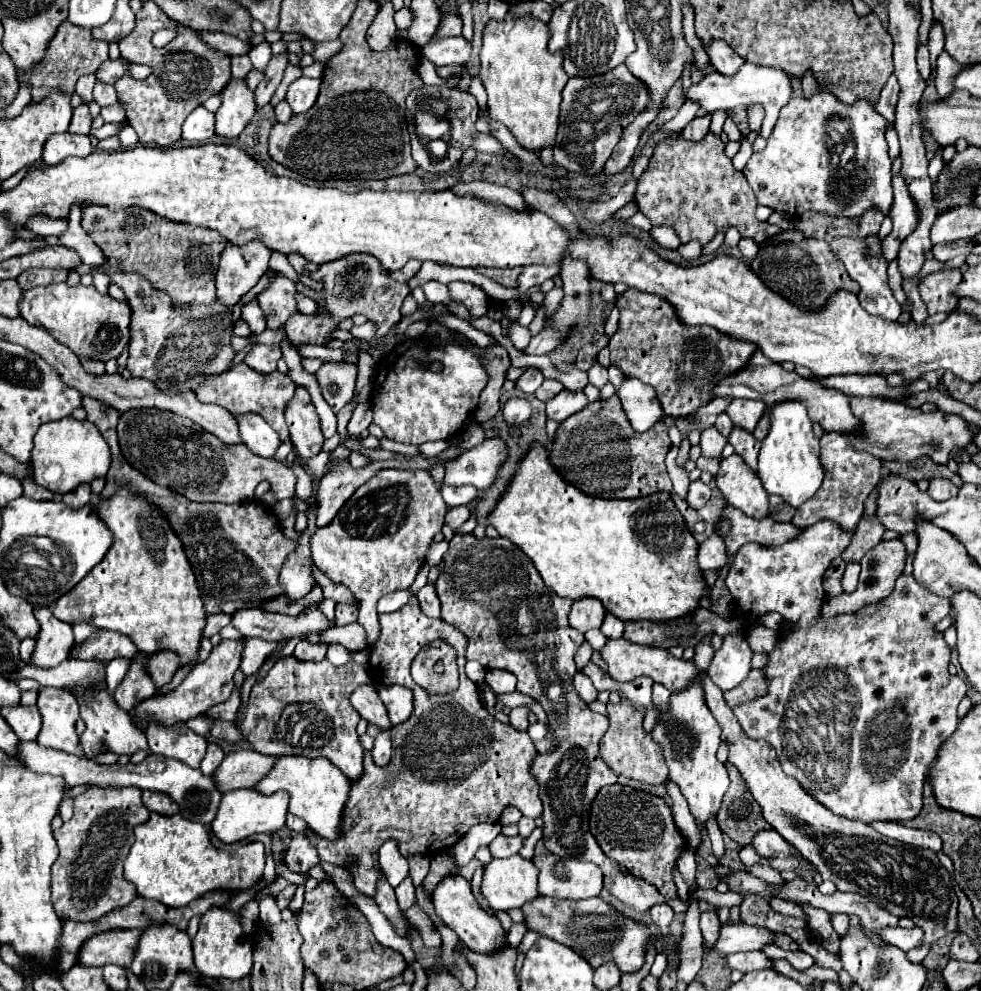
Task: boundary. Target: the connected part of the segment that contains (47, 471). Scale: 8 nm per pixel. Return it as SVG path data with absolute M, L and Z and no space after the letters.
M67 416L39 428L31 450L31 464L37 484L52 492L65 494L75 490L79 482L93 482L95 478L105 476L111 464L111 452L99 430L95 430L89 420L79 422L73 416Z

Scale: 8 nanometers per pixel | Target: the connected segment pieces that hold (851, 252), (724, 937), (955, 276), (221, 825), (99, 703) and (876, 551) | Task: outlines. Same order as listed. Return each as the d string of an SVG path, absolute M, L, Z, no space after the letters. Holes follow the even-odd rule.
M835 238L831 242L831 250L835 250L835 254L843 260L847 274L859 282L861 290L859 290L859 302L861 306L879 318L885 320L897 320L901 314L901 306L897 304L889 284L887 284L887 260L883 258L881 250L879 250L879 238L867 238L867 240L855 240L855 238Z
M727 924L721 928L719 942L713 946L713 950L719 950L723 954L753 952L753 950L763 950L769 944L775 944L775 936L771 930L755 928L747 924L739 924L739 926Z
M955 268L939 270L921 278L919 294L929 314L935 314L939 310L955 310L957 298L951 294L951 286L959 284L959 278L961 278L961 272Z
M233 790L223 794L219 812L215 816L215 820L211 822L215 836L223 842L223 844L235 844L243 838L249 838L251 834L271 834L279 828L283 828L287 824L287 808L289 808L289 794L287 792L275 792L271 796L265 796L257 790Z
M85 678L85 680L75 682L73 686L69 686L69 690L77 696L77 700L81 702L81 706L91 706L91 708L83 708L83 712L81 712L81 718L83 718L83 722L87 726L87 730L81 736L81 746L83 746L83 750L85 750L85 754L89 758L95 758L95 750L99 750L99 746L103 746L103 744L107 744L107 748L111 752L115 752L115 754L129 754L131 756L137 750L147 750L149 752L145 734L137 726L133 726L131 716L125 710L119 710L119 706L115 706L115 700L107 692L105 678L103 680ZM87 692L93 692L91 700L85 698Z
M899 538L889 540L889 542L879 542L873 550L869 550L863 560L861 560L861 580L859 580L859 588L853 594L841 594L841 596L831 596L823 602L823 616L831 618L837 614L851 614L861 610L867 604L873 602L881 602L883 598L887 598L893 588L895 588L895 580L899 578L899 574L905 568L905 560L907 560L907 552L905 546Z

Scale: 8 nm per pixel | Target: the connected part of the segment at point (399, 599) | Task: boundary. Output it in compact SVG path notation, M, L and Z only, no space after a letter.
M399 590L399 592L391 592L391 594L387 594L387 596L383 596L379 602L377 602L377 612L379 614L383 614L383 612L393 612L395 608L399 608L399 606L403 606L403 604L407 604L407 600L411 598L413 594L407 590Z

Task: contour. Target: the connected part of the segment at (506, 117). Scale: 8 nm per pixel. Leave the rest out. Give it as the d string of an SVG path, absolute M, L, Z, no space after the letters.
M507 12L503 20L489 20L483 30L479 78L489 96L491 118L505 124L527 150L541 150L555 142L561 92L569 80L563 70L563 54L547 50L549 38L547 24L529 14L513 18Z

